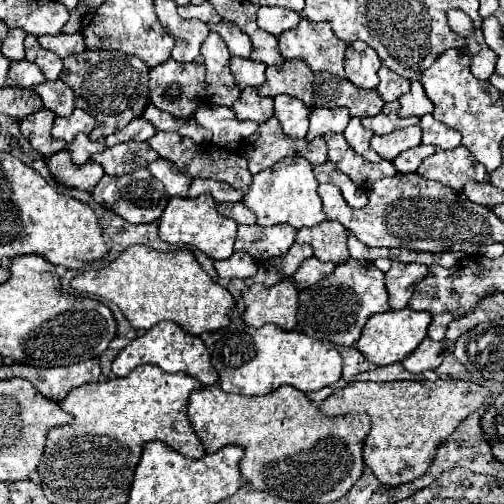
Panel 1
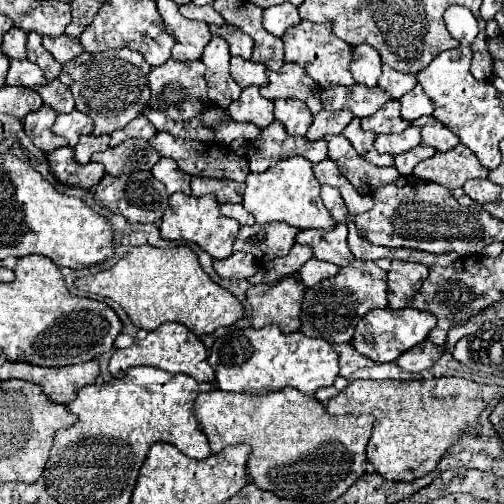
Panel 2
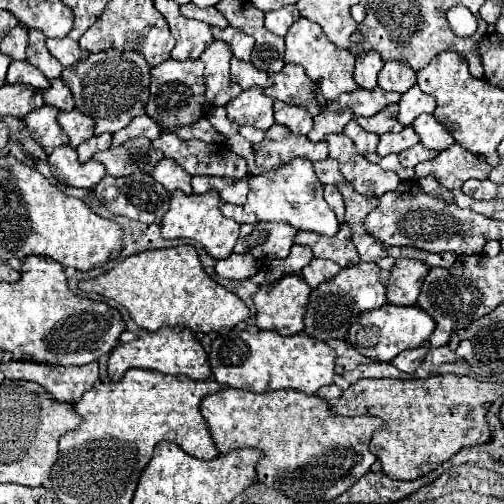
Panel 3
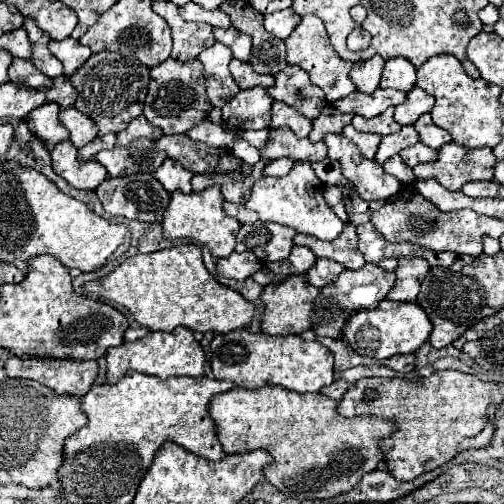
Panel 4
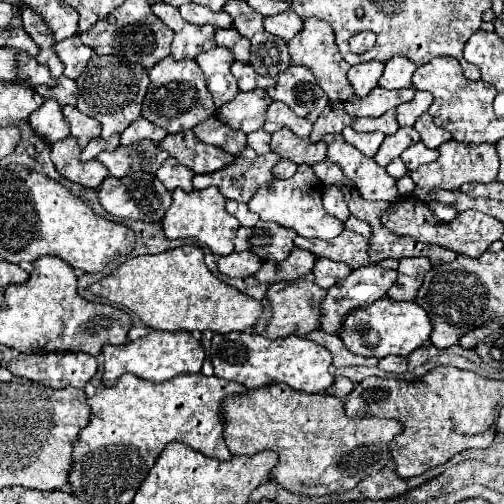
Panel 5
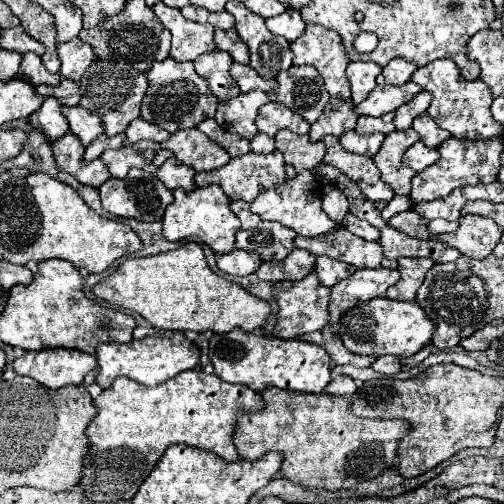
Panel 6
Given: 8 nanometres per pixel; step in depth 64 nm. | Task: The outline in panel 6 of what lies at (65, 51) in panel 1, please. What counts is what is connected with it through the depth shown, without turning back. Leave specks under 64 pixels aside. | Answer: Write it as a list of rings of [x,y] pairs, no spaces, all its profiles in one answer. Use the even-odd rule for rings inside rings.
[[[72,38],[70,42],[58,44],[58,56],[62,60],[62,76],[70,78],[74,82],[80,80],[84,70],[94,60],[92,48],[88,44],[84,44],[80,38]]]

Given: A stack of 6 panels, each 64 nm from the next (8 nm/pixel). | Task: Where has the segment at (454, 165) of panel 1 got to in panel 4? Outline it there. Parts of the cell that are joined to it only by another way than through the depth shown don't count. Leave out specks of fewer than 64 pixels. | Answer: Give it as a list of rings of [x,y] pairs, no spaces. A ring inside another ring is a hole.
[[[458,144],[440,148],[438,158],[414,168],[416,178],[436,178],[448,190],[460,190],[472,180],[492,180],[496,158],[490,148],[470,150]]]

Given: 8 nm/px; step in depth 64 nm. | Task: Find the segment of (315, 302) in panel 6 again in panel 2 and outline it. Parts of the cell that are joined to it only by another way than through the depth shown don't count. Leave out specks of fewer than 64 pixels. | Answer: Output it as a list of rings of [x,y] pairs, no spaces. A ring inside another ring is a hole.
[[[284,278],[276,284],[258,284],[246,290],[246,298],[252,306],[250,322],[254,328],[276,324],[284,334],[300,328],[300,304],[304,286],[298,278]]]

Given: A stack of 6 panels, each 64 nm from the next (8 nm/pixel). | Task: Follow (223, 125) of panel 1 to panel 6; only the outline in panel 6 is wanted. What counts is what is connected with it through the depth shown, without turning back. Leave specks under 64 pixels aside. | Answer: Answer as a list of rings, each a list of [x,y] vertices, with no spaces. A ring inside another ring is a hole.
[[[258,132],[250,140],[250,144],[252,144],[252,152],[256,152],[256,154],[268,154],[268,152],[274,150],[274,138],[270,138],[270,136],[262,134],[262,132]]]

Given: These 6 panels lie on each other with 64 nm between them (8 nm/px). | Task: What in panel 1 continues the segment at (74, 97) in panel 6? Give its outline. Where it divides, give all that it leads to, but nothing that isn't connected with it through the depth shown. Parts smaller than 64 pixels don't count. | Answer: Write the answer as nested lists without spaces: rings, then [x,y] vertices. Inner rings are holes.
[[[44,82],[32,88],[40,98],[44,108],[52,110],[56,116],[70,116],[74,112],[74,92],[62,82]]]

